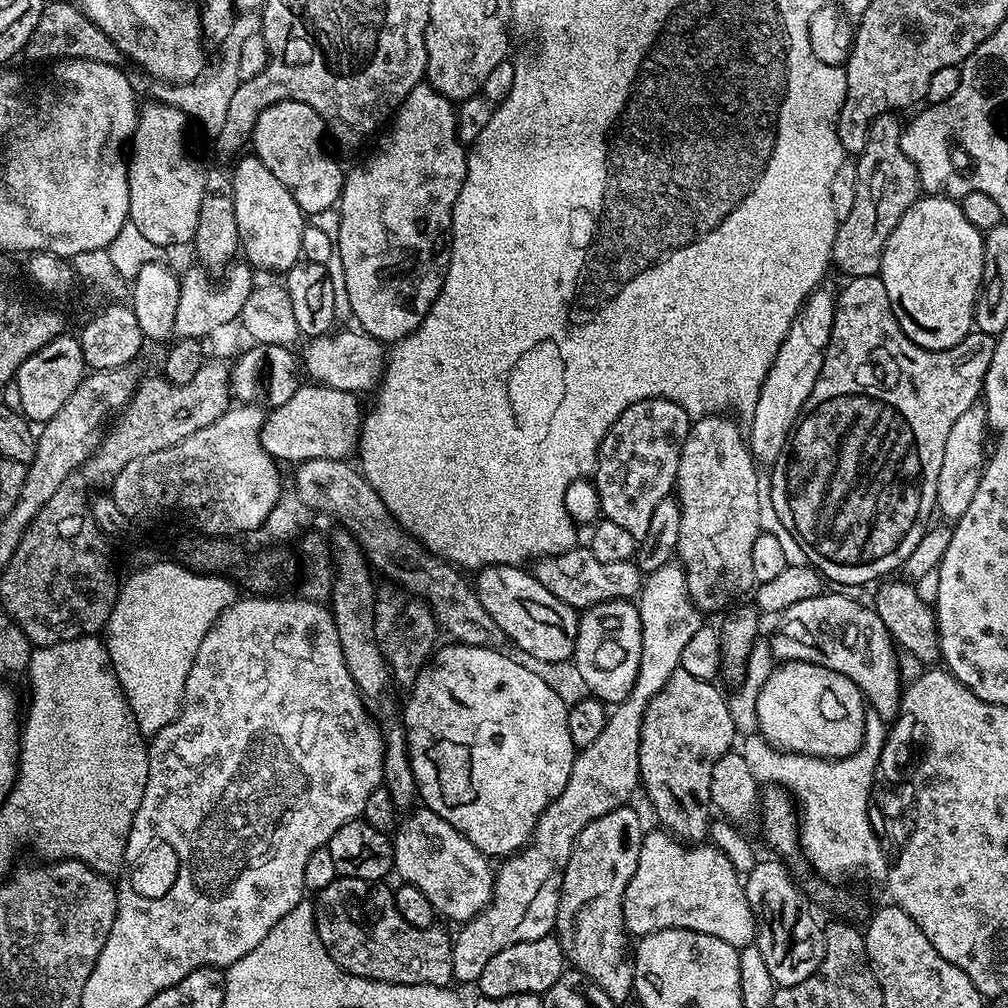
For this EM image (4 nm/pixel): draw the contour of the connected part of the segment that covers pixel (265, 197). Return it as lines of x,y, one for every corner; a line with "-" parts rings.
255,154
239,157
236,172
231,173
234,218
238,218
238,238
243,259
253,269
264,272
287,273
301,259
302,230
306,213
294,202
290,190
274,178
270,166
263,164

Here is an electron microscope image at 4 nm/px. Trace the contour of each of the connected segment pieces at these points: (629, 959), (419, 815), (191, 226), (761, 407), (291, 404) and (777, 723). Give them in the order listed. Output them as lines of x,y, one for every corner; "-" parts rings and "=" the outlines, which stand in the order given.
632,806
615,808
610,814
602,814
602,818
594,818
582,834
578,834
574,850
570,854
570,862
566,866
566,874
560,891
560,905
556,915
555,935
564,948
567,963
575,971
595,982
616,1005
623,1005
627,996
633,995
632,970
633,957
630,955
630,933
624,924
624,895
626,886
630,886
630,878
634,878
634,870
638,866
640,847
644,845
646,827
640,821
638,813
=
420,806
409,811
405,816
408,817
405,820
403,817
399,821
394,833
392,863
395,875
400,875
399,879
405,884
418,886
418,890
422,890
422,894
426,894
426,898
430,898
430,902
443,919
444,916
448,920
460,920
459,922
474,919
492,900
494,868
493,865
488,865
491,864
489,857
485,856
483,852
479,852
461,832
454,830
454,826
450,826
450,822
446,822
446,818
434,814
429,808
=
163,102
151,103
139,109
130,141
128,219
155,244
184,244
187,240
189,243
196,239
206,168
188,153
184,145
186,117
183,110
=
824,286
817,288
804,301
762,382
758,402
750,413
752,420
750,444
754,449
755,459
761,465
775,465
783,456
792,430
796,427
796,421
800,419
800,414
804,410
804,403
810,398
820,377
824,354
832,341
832,327
836,317
836,296
828,293
826,288
=
315,382
301,383
298,390
294,390
294,395
282,406
272,408
264,417
264,425
260,431
260,441
262,446
273,460
283,462
283,460
293,460
293,465
299,465
304,460
310,459
349,459
352,452
358,448
358,428
352,425
352,400
353,393
346,390
334,390
325,388
=
801,660
777,663
757,700
759,735
774,747
802,756
841,760
862,746
866,701
850,678

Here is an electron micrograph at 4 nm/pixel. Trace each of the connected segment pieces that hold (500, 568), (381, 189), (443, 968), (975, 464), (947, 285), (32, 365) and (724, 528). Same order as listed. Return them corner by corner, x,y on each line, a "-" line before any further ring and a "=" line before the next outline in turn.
490,564
479,569
477,580
474,580
476,597
486,606
486,610
498,622
509,641
513,640
522,651
536,660
545,660
548,664
560,664
563,660
571,661
575,650
576,635
579,632
577,609
571,608
566,602
554,598
542,582
531,571
523,572
523,567
514,564
=
421,82
410,90
410,94
391,117
392,129
384,136
384,141
376,148
376,153
365,164
357,166
353,172
349,171
344,177
344,188
340,192
338,201
338,213
340,212
340,229
335,229
334,239
338,253
338,264
344,267
344,284
342,280
342,296
348,299
352,307
352,316
357,320
359,327
368,332
375,340
381,342
395,342
406,338
426,318
430,306
440,297
440,291
444,285
444,279
448,273
448,263
452,257
452,211
454,202
464,185
464,179
468,173
468,152
461,143
460,136
456,131
456,113
453,101
443,96
437,88
427,82
=
337,875
336,880
330,882
330,886
315,893
316,929
318,938
322,938
322,946
326,946
330,958
334,958
338,966
342,966
355,976
387,984
429,984
439,988
449,987
453,983
453,937
447,936
440,926
419,928
406,922
406,918
402,918
402,914
396,909
393,889
383,888
384,886
380,882
=
977,402
954,422
954,430
950,430
946,438
946,451
942,454
942,470
938,470
938,490
936,491
936,508
949,522
955,522
966,514
966,506
974,502
974,490
978,490
978,482
984,474
986,448
984,439
990,436
988,415
983,403
=
921,195
894,226
878,275
906,338
926,350
950,350
974,328
976,299
984,284
984,233
966,222
955,199
=
61,334
55,336
42,350
30,354
22,366
18,366
14,382
18,386
18,398
20,399
20,412
29,422
47,422
66,406
66,398
78,390
78,386
84,381
86,365
82,358
82,346
75,335
=
709,414
691,421
678,458
674,489
682,510
676,556
686,574
690,598
704,614
723,613
737,603
735,600
743,592
753,591
756,584
754,538
758,538
762,531
758,498
762,476
756,473
758,464
745,433
743,436
739,426
726,417
724,414

